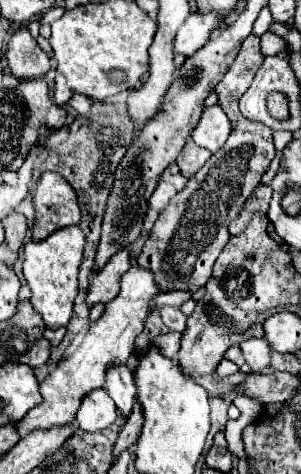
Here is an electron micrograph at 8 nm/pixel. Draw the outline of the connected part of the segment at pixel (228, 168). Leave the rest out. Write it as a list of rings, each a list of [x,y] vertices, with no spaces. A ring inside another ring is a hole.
[[[249,35],[243,41],[237,59],[215,87],[219,105],[233,125],[227,143],[207,159],[205,167],[201,167],[201,171],[197,171],[197,175],[187,181],[185,189],[177,193],[161,211],[155,227],[151,229],[151,237],[137,257],[141,267],[153,271],[163,291],[187,289],[193,293],[211,279],[213,265],[231,237],[229,223],[241,213],[243,203],[261,183],[263,173],[275,159],[273,131],[259,121],[245,119],[237,109],[241,95],[247,91],[255,73],[261,69],[263,59],[265,55],[261,53],[261,39],[257,35]]]

